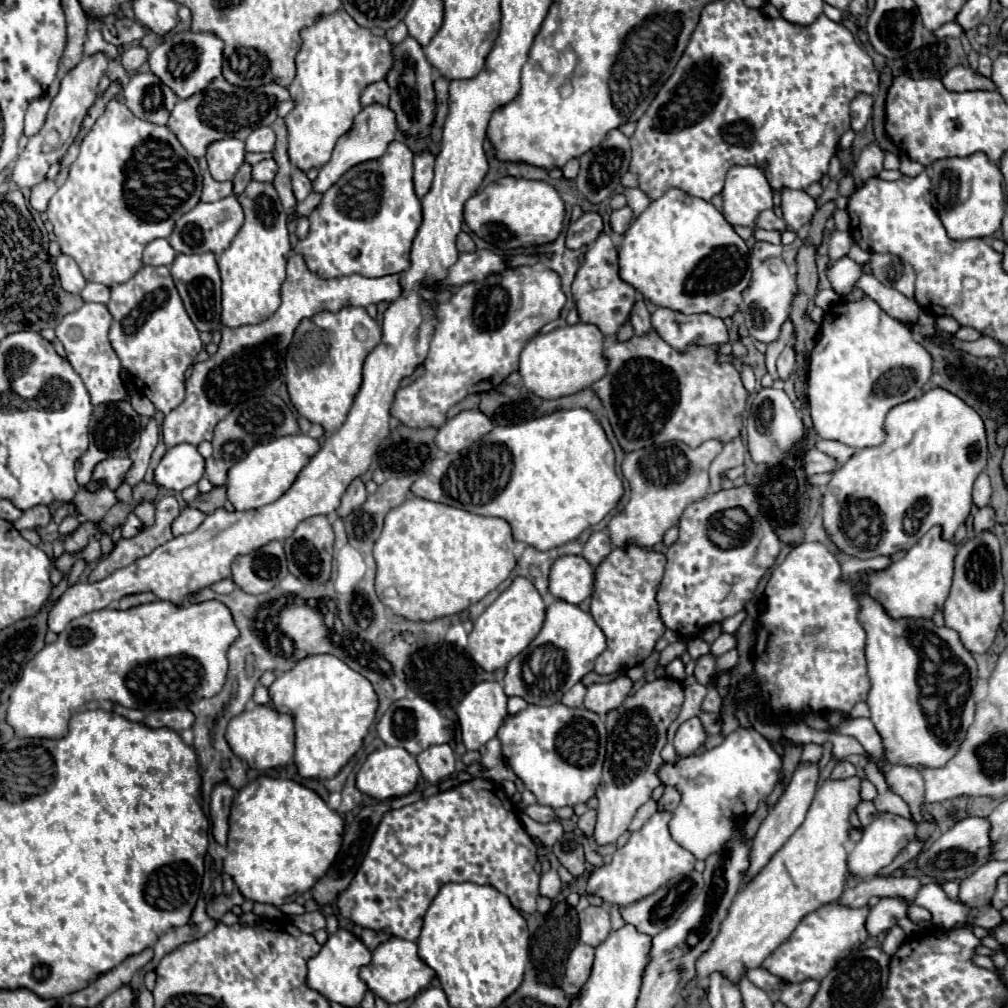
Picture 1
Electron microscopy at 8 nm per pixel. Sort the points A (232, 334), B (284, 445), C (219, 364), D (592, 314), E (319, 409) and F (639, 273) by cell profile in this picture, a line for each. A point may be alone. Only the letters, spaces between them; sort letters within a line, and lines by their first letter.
A C
B
D
E
F

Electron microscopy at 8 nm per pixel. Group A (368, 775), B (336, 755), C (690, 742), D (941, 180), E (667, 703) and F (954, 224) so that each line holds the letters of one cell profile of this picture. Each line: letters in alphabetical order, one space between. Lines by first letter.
A
B
C
D F
E

